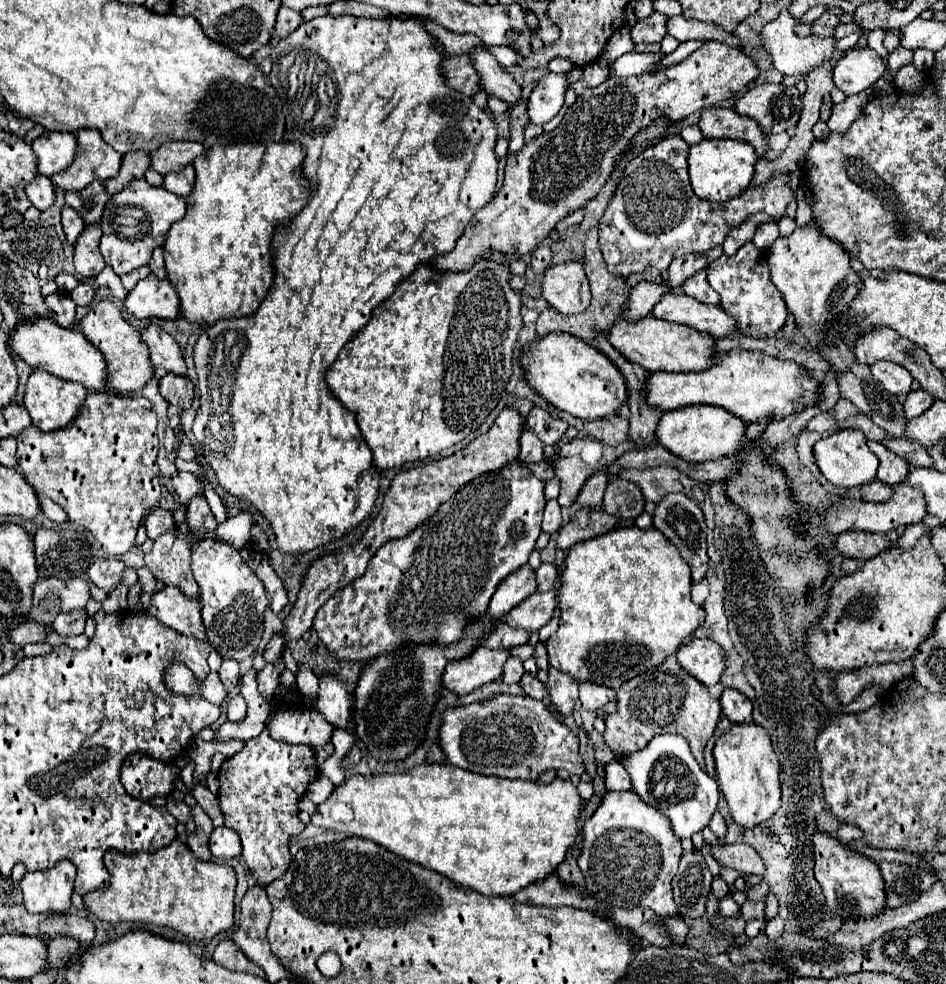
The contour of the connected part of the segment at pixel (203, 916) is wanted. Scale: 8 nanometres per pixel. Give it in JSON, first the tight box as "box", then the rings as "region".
{"box":[84,838,234,944],"region":[[[180,838],[154,854],[120,854],[108,850],[104,854],[104,866],[110,874],[108,888],[84,896],[84,906],[100,920],[168,926],[200,944],[210,942],[218,932],[234,924],[234,870],[226,864],[198,860]]]}

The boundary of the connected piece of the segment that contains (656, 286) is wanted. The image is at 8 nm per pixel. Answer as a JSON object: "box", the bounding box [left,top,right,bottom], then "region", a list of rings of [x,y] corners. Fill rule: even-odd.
{"box":[620,282,670,320],"region":[[[640,282],[632,288],[632,296],[628,300],[628,308],[620,318],[624,320],[640,320],[652,312],[652,308],[660,302],[664,294],[670,292],[670,286],[666,282]]]}

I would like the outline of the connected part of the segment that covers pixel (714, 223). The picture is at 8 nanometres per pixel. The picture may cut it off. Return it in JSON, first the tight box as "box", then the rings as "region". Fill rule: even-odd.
{"box":[600,134,796,276],"region":[[[668,134],[656,146],[652,144],[636,152],[626,162],[616,192],[600,220],[600,250],[612,274],[630,276],[654,266],[666,276],[676,256],[708,252],[708,248],[722,244],[728,232],[754,212],[766,212],[772,218],[784,216],[788,202],[796,198],[796,190],[786,186],[788,174],[784,174],[774,176],[766,186],[748,188],[742,196],[728,202],[700,200],[690,188],[686,160],[688,144],[680,134]]]}

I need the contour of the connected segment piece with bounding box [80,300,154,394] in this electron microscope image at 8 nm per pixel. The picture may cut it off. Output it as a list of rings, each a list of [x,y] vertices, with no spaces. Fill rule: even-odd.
[[[100,300],[100,302],[92,304],[90,312],[80,322],[80,330],[104,354],[106,366],[108,366],[106,384],[110,390],[114,390],[118,394],[130,394],[130,392],[142,390],[144,384],[152,378],[154,370],[152,370],[150,356],[148,356],[148,348],[144,348],[144,344],[140,340],[140,332],[122,318],[120,308],[114,302]]]

